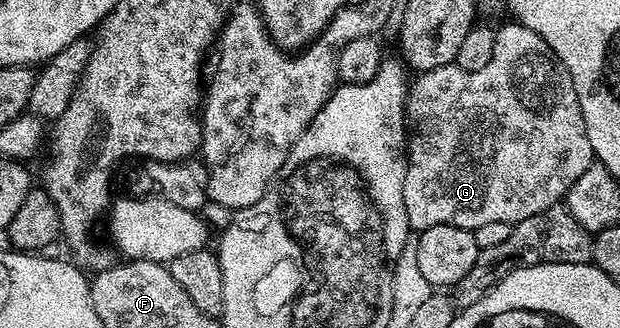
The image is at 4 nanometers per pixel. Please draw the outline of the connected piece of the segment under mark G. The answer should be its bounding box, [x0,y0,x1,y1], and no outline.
[405,23,593,231]

